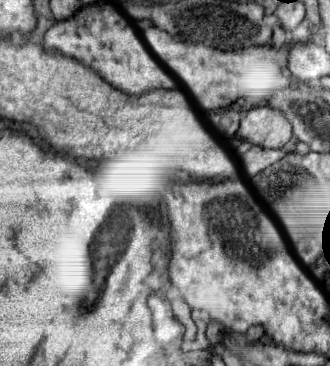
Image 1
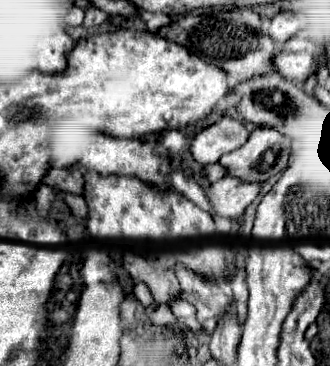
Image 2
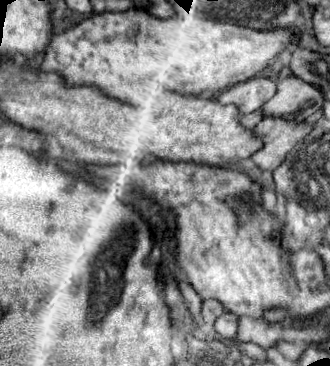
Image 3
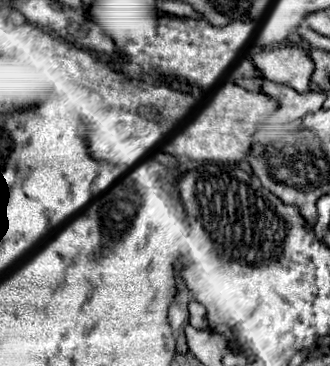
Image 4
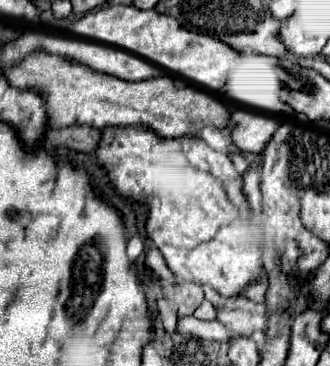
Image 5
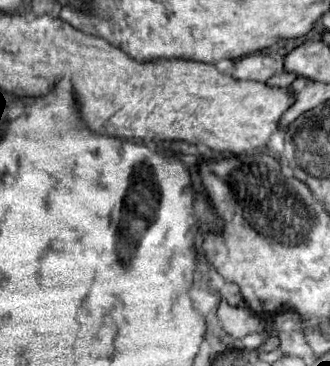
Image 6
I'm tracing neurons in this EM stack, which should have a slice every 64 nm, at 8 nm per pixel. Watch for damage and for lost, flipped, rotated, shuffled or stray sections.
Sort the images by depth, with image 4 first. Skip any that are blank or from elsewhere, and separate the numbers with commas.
4, 6, 1, 3, 5, 2

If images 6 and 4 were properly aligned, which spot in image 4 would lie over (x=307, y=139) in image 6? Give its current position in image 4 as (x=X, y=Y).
(x=274, y=152)

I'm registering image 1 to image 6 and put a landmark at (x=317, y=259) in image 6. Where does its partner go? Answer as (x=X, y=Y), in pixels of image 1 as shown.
(x=289, y=297)

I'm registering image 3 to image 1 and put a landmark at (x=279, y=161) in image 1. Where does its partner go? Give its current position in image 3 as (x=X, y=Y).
(x=317, y=129)

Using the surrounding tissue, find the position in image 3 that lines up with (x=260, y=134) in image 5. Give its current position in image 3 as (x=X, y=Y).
(x=271, y=156)

